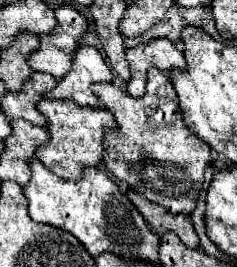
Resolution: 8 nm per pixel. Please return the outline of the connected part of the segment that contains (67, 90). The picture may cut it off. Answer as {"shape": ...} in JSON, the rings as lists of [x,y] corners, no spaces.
{"shape":[[[79,45],[77,55],[73,57],[73,67],[69,75],[61,77],[55,89],[47,91],[47,99],[73,99],[79,105],[87,107],[103,107],[101,101],[93,95],[93,83],[111,81],[111,69],[95,47]]]}

